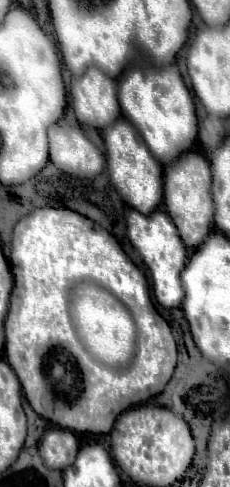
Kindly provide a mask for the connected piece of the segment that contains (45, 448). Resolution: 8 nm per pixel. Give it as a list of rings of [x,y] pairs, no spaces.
[[[50,428],[42,436],[42,444],[38,444],[42,462],[52,470],[64,470],[74,462],[78,454],[78,438],[74,432],[66,432],[60,428]]]

